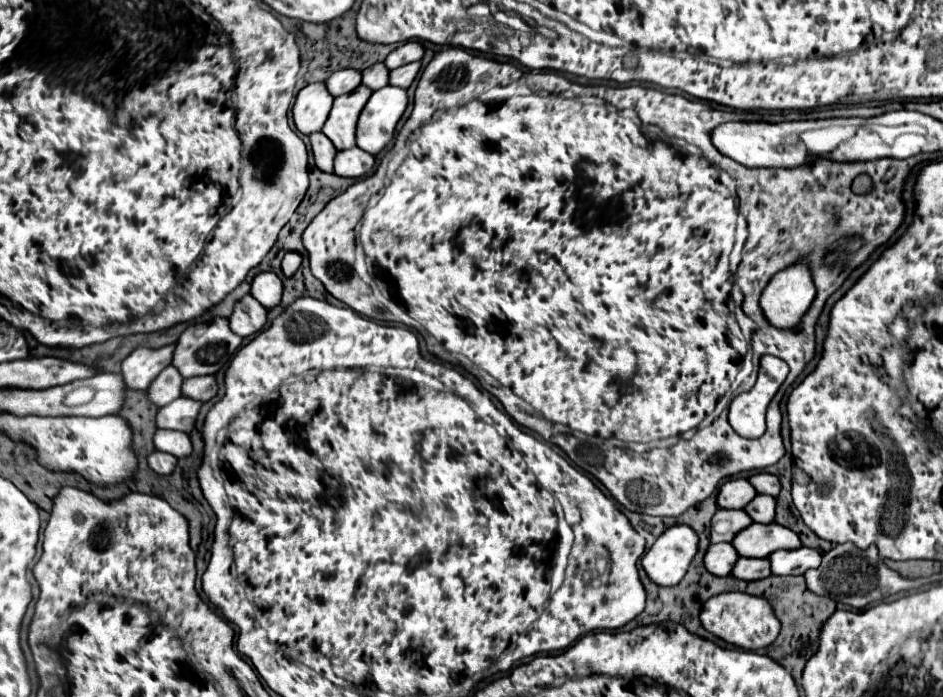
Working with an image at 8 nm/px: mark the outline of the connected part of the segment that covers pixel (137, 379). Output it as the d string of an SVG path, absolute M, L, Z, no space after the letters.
M173 344L157 350L137 348L131 352L121 364L121 376L129 390L147 390L147 386L155 380L155 374L171 364Z

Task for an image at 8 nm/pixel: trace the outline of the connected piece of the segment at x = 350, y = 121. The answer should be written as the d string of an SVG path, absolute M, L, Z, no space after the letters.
M357 86L351 94L343 94L335 98L329 118L321 130L333 142L335 150L347 150L355 146L357 118L369 96L371 90L367 86Z

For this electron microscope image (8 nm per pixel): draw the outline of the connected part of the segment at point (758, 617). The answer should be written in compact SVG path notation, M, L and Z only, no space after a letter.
M725 592L725 594L709 598L701 608L699 620L707 632L743 650L767 648L781 630L781 624L775 618L769 602L765 598L757 598L745 592Z

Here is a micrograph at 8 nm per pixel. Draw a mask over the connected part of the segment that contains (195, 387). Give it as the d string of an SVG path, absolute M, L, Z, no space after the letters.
M195 376L183 382L183 396L199 402L207 402L217 394L217 382L213 376Z

